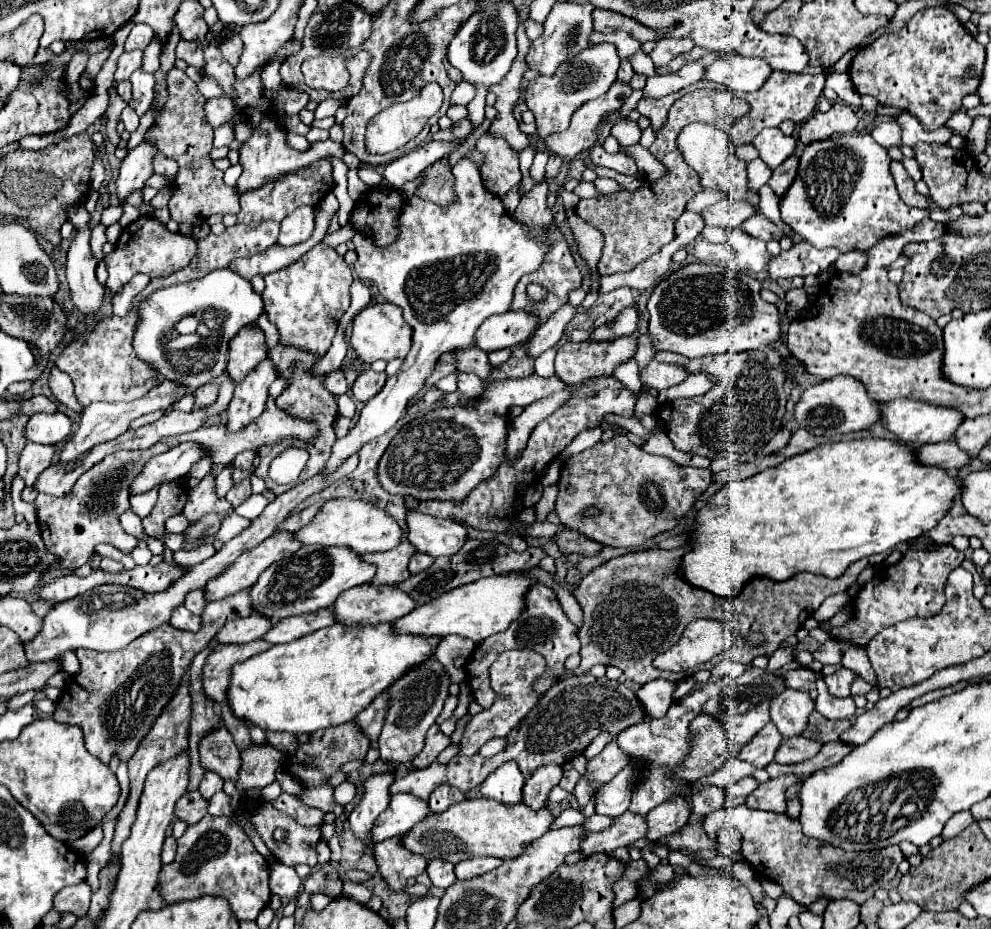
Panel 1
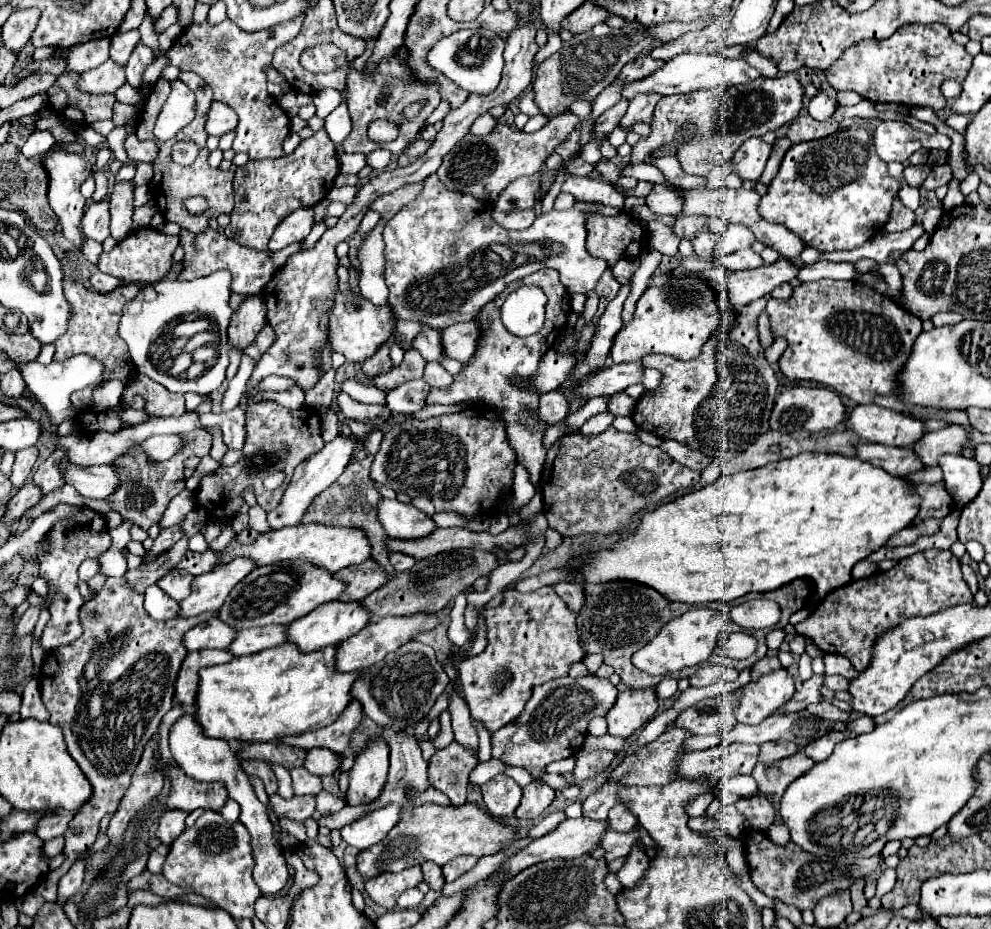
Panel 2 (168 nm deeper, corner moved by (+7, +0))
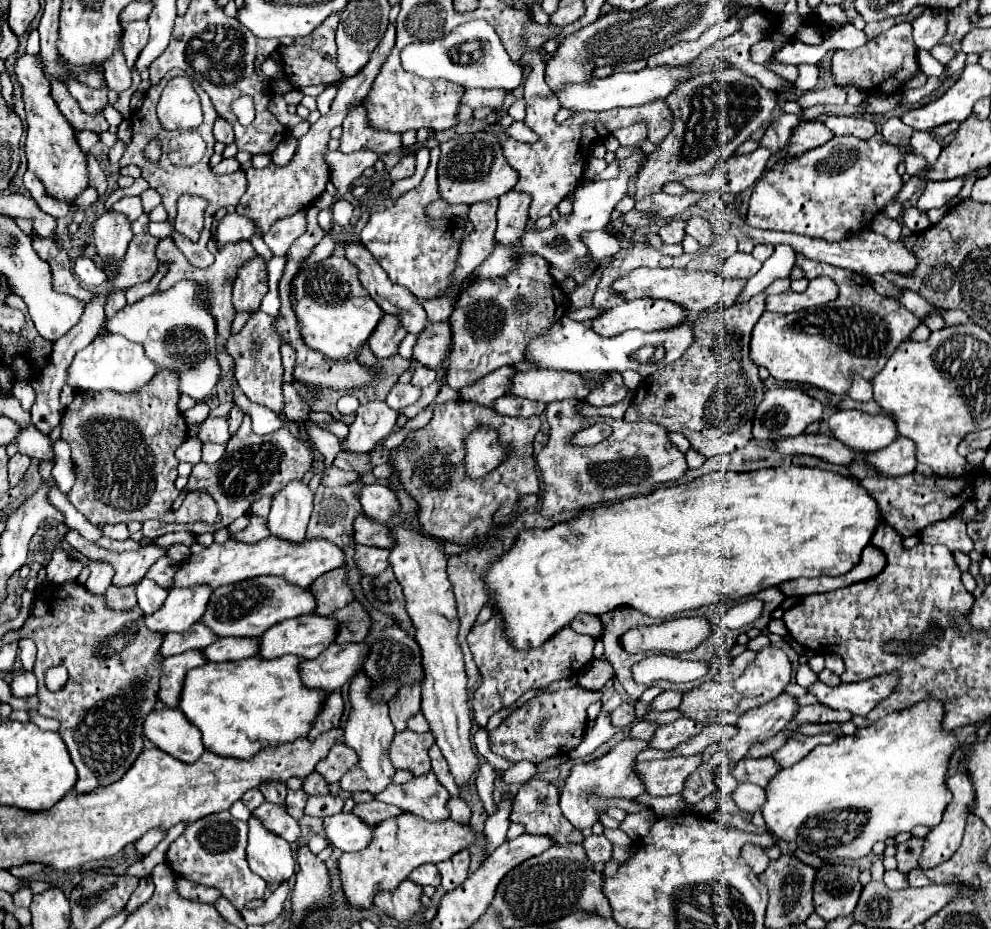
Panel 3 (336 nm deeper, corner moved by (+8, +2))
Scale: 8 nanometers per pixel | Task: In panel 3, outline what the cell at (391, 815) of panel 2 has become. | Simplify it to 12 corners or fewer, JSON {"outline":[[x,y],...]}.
{"outline":[[356,814],[324,818],[332,846],[358,852],[372,842],[374,826]]}

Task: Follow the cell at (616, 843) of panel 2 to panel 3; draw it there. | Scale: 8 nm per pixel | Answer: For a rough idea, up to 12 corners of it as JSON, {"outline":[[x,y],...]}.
{"outline":[[604,834],[588,836],[582,846],[590,862],[608,862],[612,842]]}

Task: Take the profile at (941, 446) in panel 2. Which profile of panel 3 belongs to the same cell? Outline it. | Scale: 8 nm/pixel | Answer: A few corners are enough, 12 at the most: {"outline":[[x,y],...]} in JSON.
{"outline":[[898,438],[892,446],[868,454],[884,476],[912,474],[916,444]]}

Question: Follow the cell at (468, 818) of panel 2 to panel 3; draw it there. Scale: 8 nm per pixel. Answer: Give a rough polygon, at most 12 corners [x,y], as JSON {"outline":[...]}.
{"outline":[[402,812],[338,860],[352,908],[422,864],[476,842],[474,828]]}

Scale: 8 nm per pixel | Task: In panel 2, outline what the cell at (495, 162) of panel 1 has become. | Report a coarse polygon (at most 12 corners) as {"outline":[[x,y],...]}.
{"outline":[[491,114],[475,120],[471,134],[479,136],[491,132],[497,120]]}

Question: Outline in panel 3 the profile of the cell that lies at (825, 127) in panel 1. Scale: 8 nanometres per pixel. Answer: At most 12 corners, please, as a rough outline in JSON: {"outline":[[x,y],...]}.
{"outline":[[802,120],[792,130],[788,154],[796,156],[833,138],[818,120]]}

